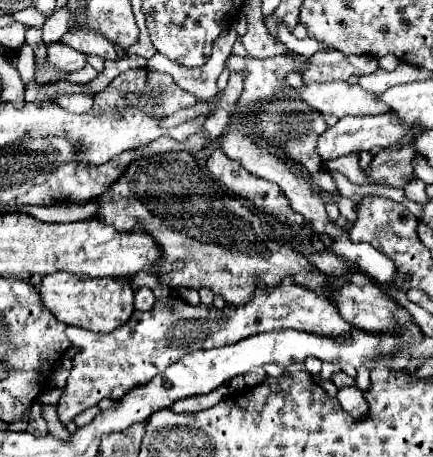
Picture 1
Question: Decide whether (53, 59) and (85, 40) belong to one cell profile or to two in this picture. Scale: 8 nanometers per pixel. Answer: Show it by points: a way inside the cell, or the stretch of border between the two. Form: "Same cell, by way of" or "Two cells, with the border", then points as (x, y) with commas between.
Two cells, with the border (59, 42), (64, 43), (69, 47), (74, 47), (75, 49), (78, 49), (79, 51), (88, 54)

